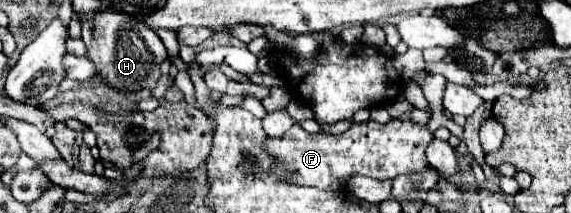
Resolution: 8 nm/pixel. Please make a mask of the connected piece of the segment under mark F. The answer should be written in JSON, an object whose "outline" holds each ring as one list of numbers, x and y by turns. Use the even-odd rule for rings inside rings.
{"outline":[[393,118,387,124,377,124,373,120,353,124,341,136,325,132,307,134,301,126,293,126,283,138,269,138,267,148,269,154,273,154,291,170,291,182,337,192,339,180,349,180,353,174,371,176,377,180,393,180,399,174,423,170,425,166,429,166,429,162,425,162,425,146,431,140,433,134,423,124]]}

